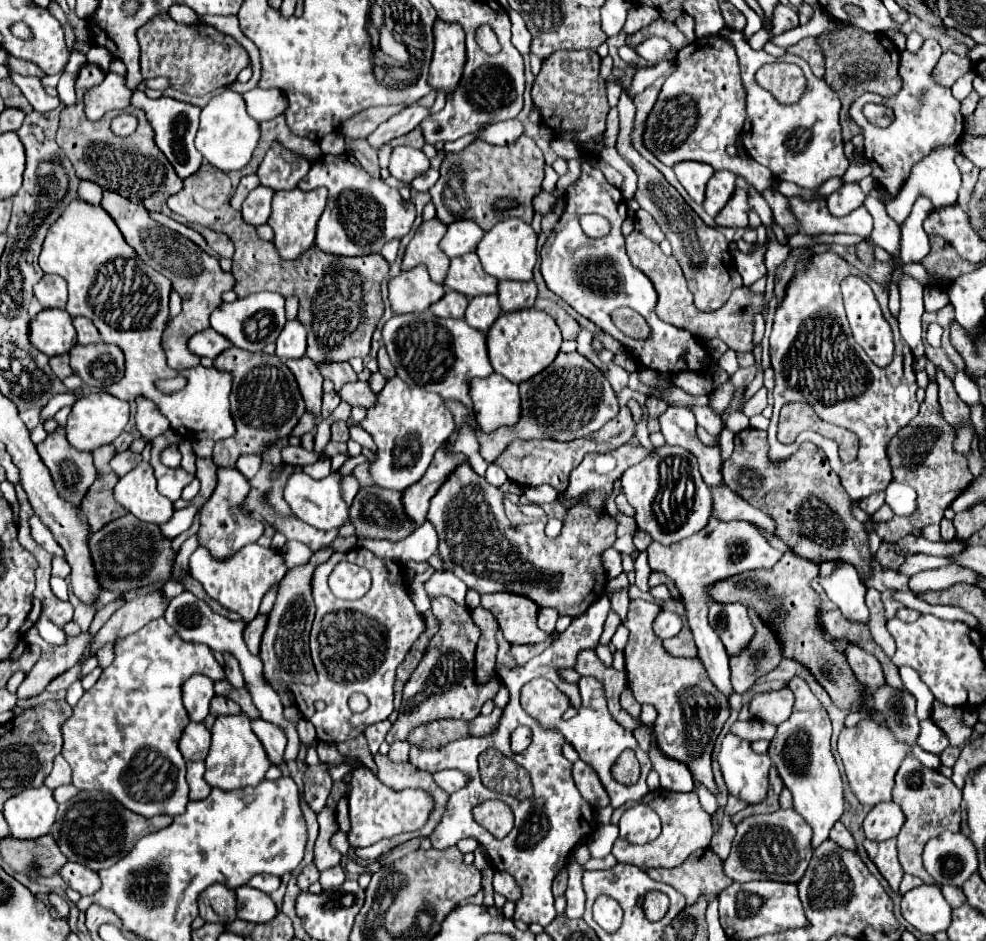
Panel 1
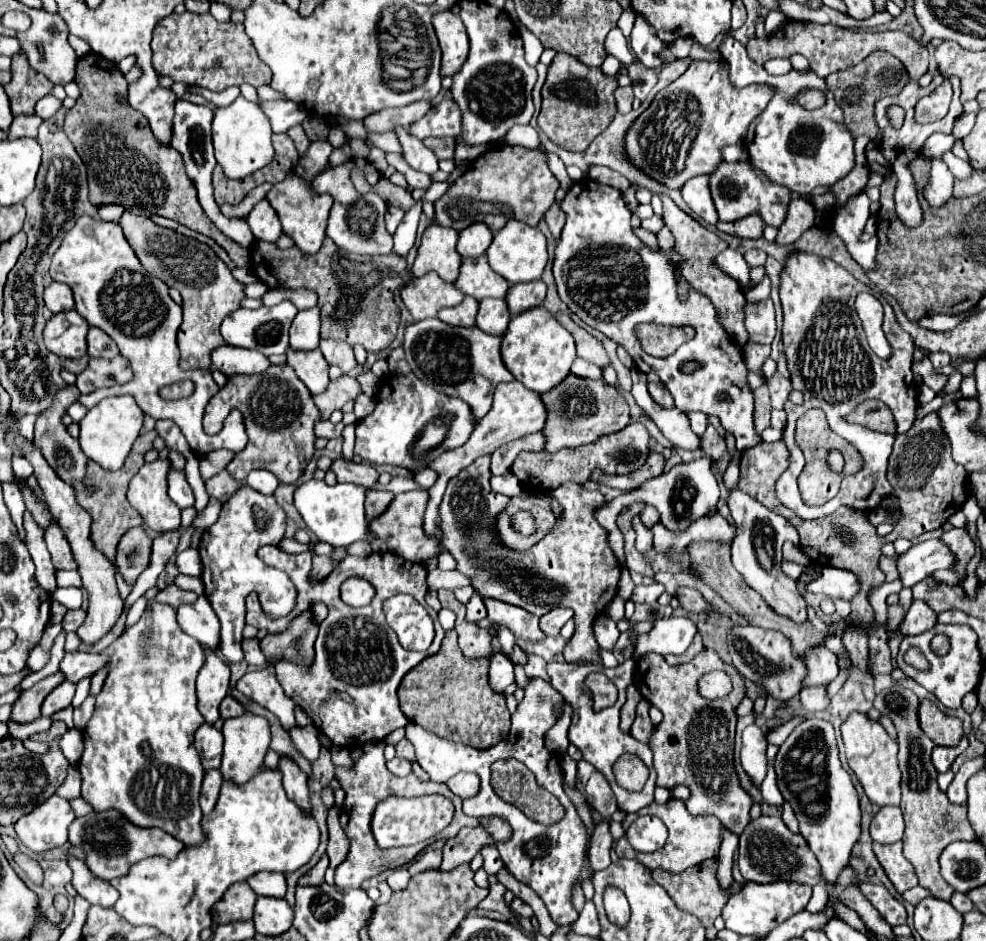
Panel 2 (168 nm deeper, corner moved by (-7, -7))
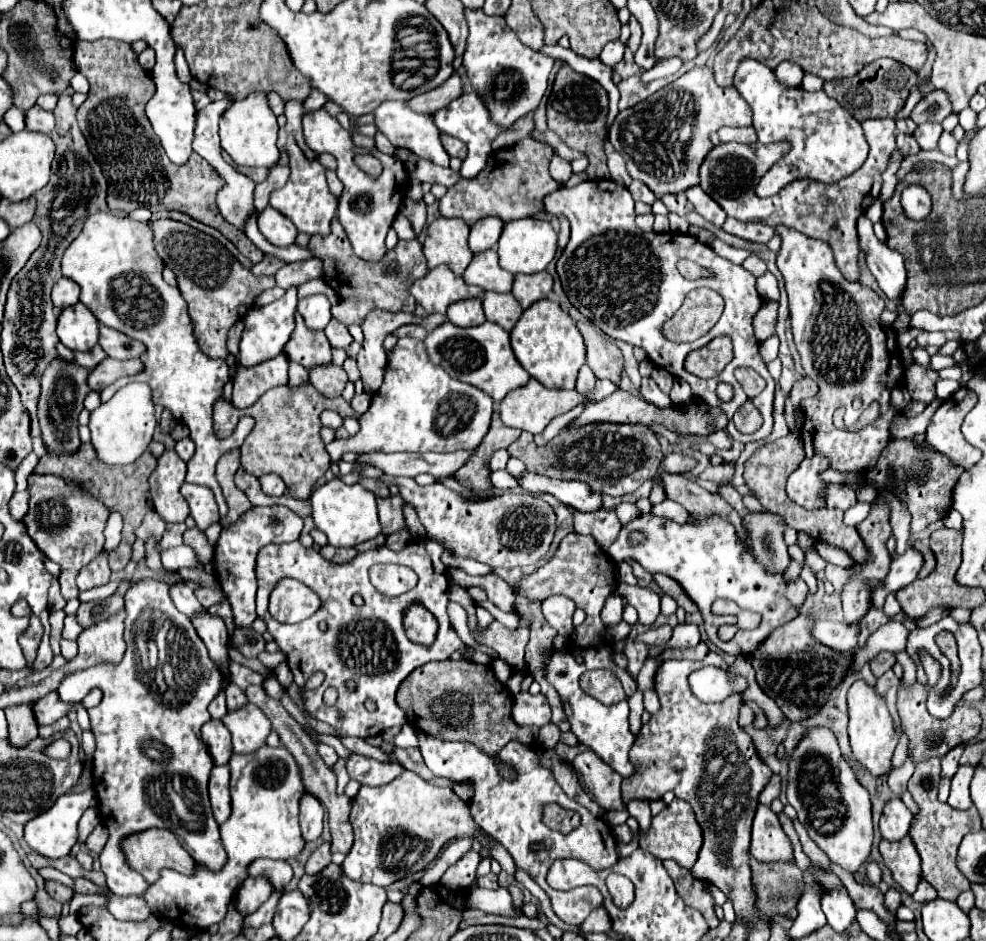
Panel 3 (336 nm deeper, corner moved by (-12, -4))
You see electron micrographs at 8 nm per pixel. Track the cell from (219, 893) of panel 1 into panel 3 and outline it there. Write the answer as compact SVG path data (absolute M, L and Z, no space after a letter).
M248 877L236 895L236 909L242 915L254 913L272 895L272 883L268 877Z

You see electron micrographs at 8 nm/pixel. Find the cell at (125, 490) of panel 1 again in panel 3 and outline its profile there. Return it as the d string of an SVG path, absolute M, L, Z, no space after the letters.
M174 449L164 451L154 475L150 475L150 495L154 499L154 511L166 523L180 523L190 515L188 503L180 493L184 477L186 463Z

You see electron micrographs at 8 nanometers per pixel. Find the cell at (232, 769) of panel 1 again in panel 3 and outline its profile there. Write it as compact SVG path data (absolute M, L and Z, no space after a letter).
M250 703L244 705L242 709L226 713L222 717L222 723L232 733L234 753L240 753L240 755L258 751L258 747L262 747L262 743L266 743L266 737L272 729L270 719L264 715L264 711Z

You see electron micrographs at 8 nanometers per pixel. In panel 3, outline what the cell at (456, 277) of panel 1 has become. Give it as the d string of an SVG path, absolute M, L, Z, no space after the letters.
M494 249L476 253L468 269L464 271L464 281L470 285L478 285L484 291L500 291L508 293L512 289L514 275L498 265L498 253Z

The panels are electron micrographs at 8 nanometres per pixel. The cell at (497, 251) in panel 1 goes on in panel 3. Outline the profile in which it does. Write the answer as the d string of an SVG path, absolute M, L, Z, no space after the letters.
M524 217L524 219L510 221L510 223L504 225L504 231L502 231L500 241L498 241L500 265L510 273L538 273L538 271L544 271L546 265L556 255L556 247L558 247L556 243L558 243L558 233L544 219Z

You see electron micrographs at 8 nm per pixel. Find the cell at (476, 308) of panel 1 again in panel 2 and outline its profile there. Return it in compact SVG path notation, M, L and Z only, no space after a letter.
M485 298L479 302L477 312L477 326L493 336L503 336L509 324L509 308L505 306L505 300L497 298Z

